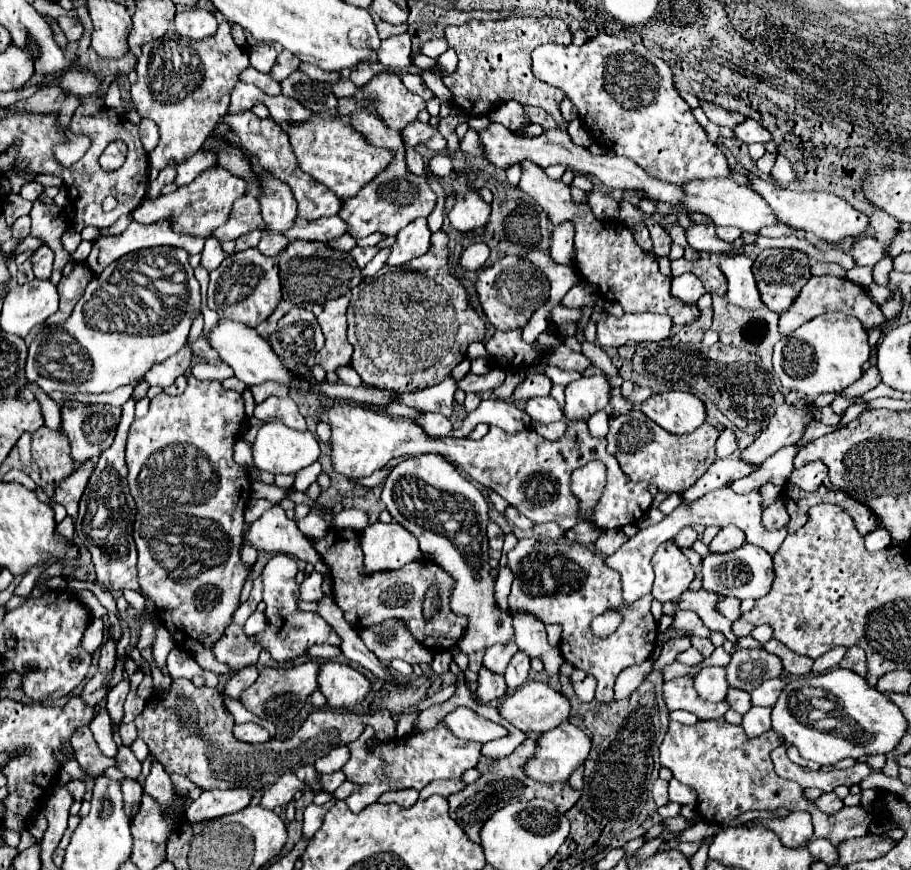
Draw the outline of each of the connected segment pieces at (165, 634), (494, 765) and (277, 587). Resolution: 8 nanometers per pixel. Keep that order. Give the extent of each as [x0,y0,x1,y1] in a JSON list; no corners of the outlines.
[[152,627,175,667],[447,736,581,842],[255,554,341,664]]

